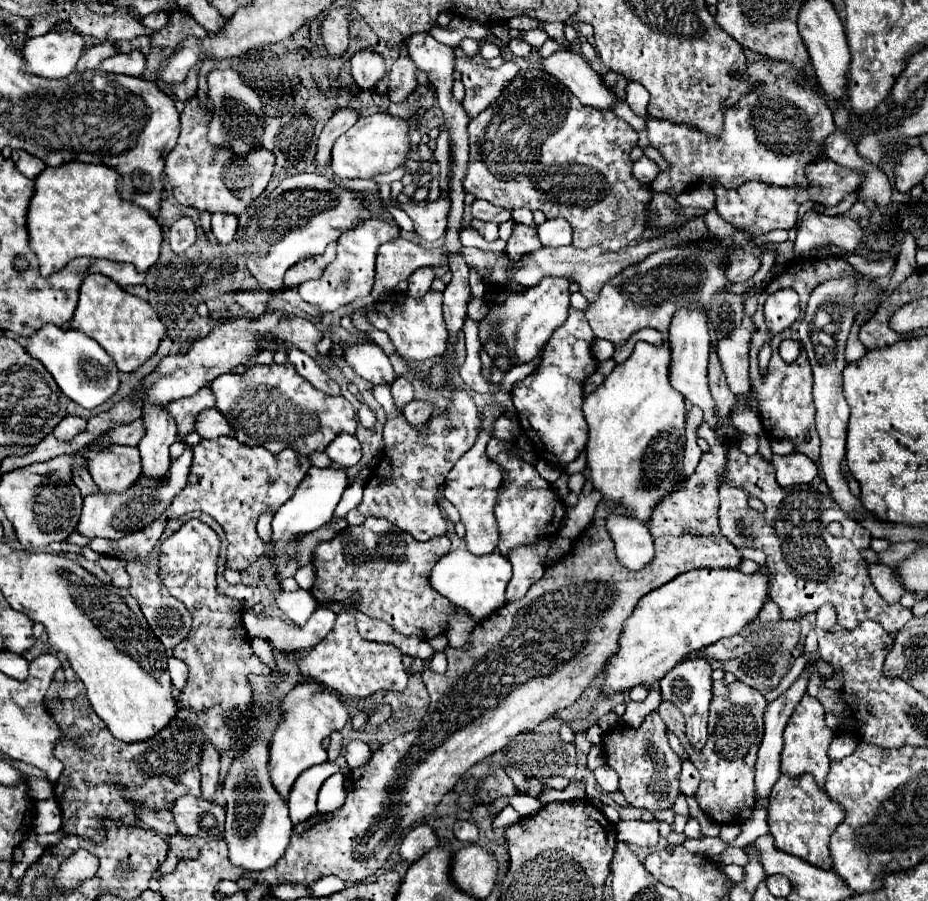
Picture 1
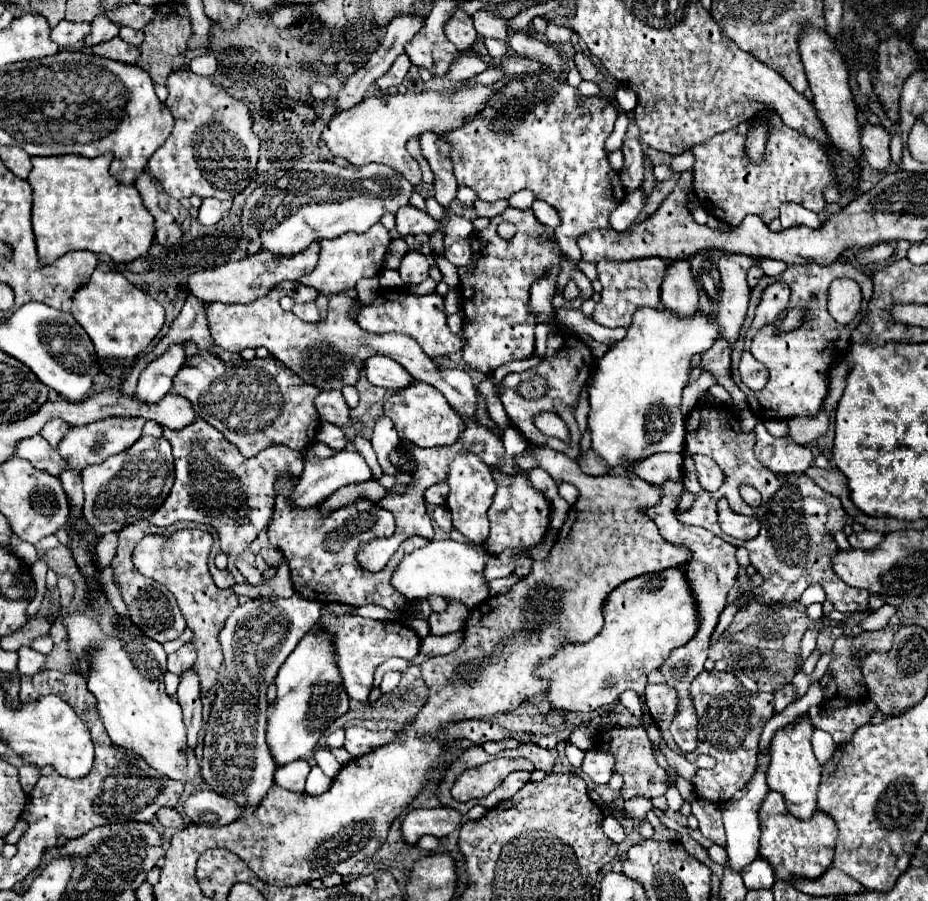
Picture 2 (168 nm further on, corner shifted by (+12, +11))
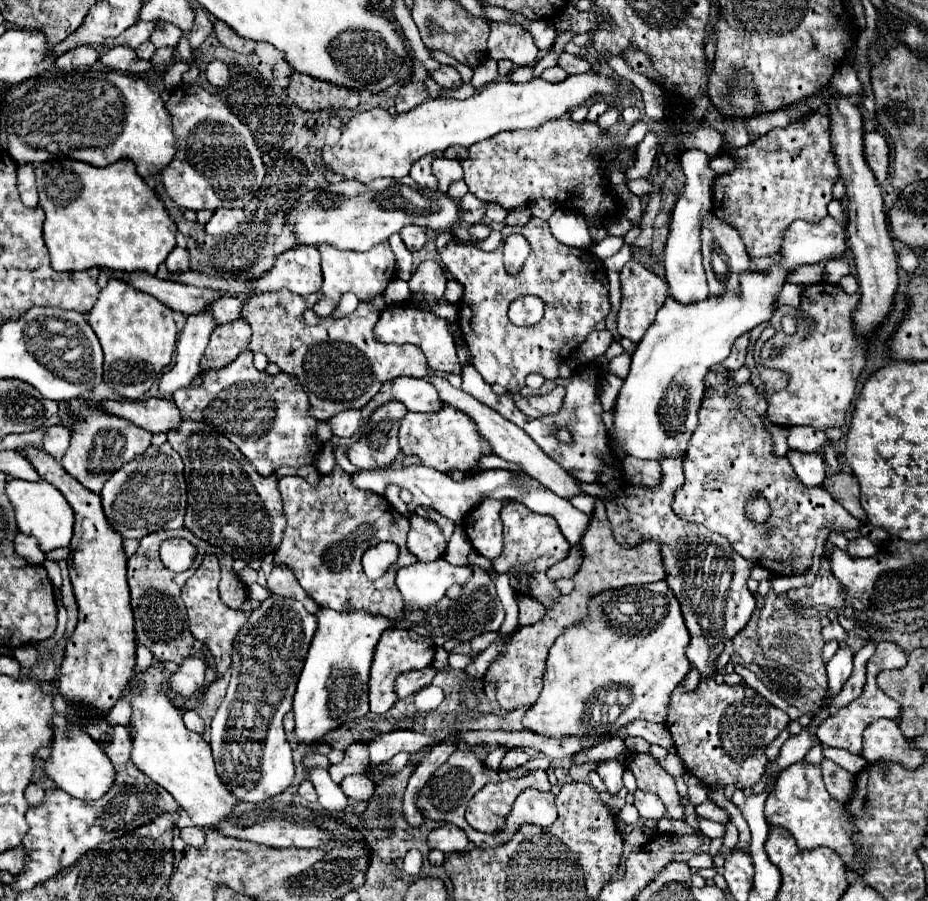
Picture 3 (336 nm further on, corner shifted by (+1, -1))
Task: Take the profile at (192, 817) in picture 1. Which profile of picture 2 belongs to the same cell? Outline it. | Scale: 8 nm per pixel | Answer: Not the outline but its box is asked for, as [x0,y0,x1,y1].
[182,790,244,826]

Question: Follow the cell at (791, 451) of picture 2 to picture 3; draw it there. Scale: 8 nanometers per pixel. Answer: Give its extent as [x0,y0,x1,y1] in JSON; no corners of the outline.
[787,450,827,486]

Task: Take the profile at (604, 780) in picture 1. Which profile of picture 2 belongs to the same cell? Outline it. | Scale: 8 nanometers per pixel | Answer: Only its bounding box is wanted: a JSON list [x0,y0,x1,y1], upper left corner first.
[582,750,612,784]

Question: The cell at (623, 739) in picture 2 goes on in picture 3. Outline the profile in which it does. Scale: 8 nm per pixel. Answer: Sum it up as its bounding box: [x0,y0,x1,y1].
[629,754,685,820]

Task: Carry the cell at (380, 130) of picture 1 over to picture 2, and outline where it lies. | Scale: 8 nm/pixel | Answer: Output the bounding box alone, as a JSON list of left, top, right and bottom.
[322,86,494,186]

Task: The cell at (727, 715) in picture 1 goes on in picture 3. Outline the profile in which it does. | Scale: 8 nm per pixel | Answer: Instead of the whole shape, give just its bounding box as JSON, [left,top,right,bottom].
[665,682,789,786]

